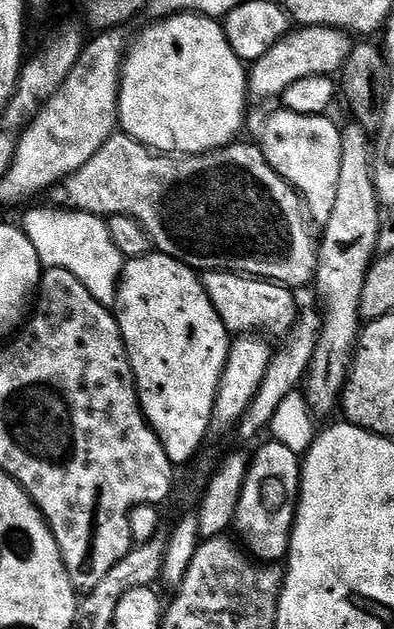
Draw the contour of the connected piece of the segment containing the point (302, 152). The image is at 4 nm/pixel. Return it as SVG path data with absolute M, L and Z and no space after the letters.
M277 108L261 130L259 145L267 164L271 164L274 172L301 195L307 203L308 213L314 219L317 217L319 223L325 224L335 206L343 153L341 134L336 124L329 116L303 116L299 112Z

